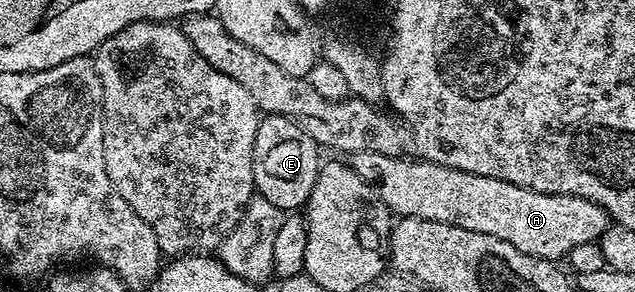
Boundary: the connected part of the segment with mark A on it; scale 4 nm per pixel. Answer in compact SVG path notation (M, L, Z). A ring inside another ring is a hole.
M369 150L351 155L350 165L352 171L358 176L362 176L366 185L371 186L372 191L387 204L393 215L400 218L434 220L438 224L454 224L458 228L466 228L470 232L498 236L498 240L506 240L506 244L514 244L514 248L518 248L518 252L529 254L532 258L563 259L578 244L597 241L608 231L610 225L610 219L605 210L582 196L543 194L527 190L518 184L510 184L506 180L478 176L474 172L462 172L449 166L439 166L433 162L409 160L404 156L391 158Z

